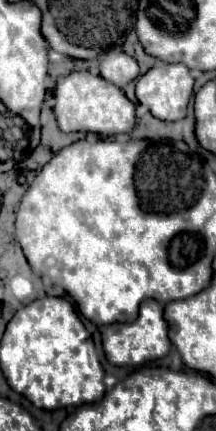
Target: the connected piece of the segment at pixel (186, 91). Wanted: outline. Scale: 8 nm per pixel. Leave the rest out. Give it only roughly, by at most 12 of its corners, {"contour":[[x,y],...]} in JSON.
{"contour":[[157,61],[137,81],[137,99],[179,121],[193,95],[183,63]]}

